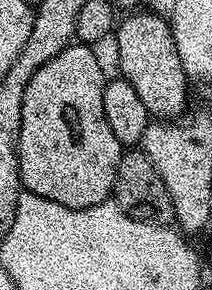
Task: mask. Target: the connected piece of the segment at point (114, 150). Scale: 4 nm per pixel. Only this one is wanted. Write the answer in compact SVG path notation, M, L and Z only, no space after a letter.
M79 41L73 42L58 57L50 57L34 77L30 77L30 85L26 85L26 94L22 96L22 125L20 126L20 182L23 190L34 193L38 197L46 197L46 201L58 201L58 205L66 205L70 209L90 209L99 203L109 202L112 194L112 186L118 173L118 161L122 154L122 148L118 137L110 129L110 124L106 121L106 109L102 109L102 93L106 82L104 67L100 64L100 59L95 55L91 46Z

